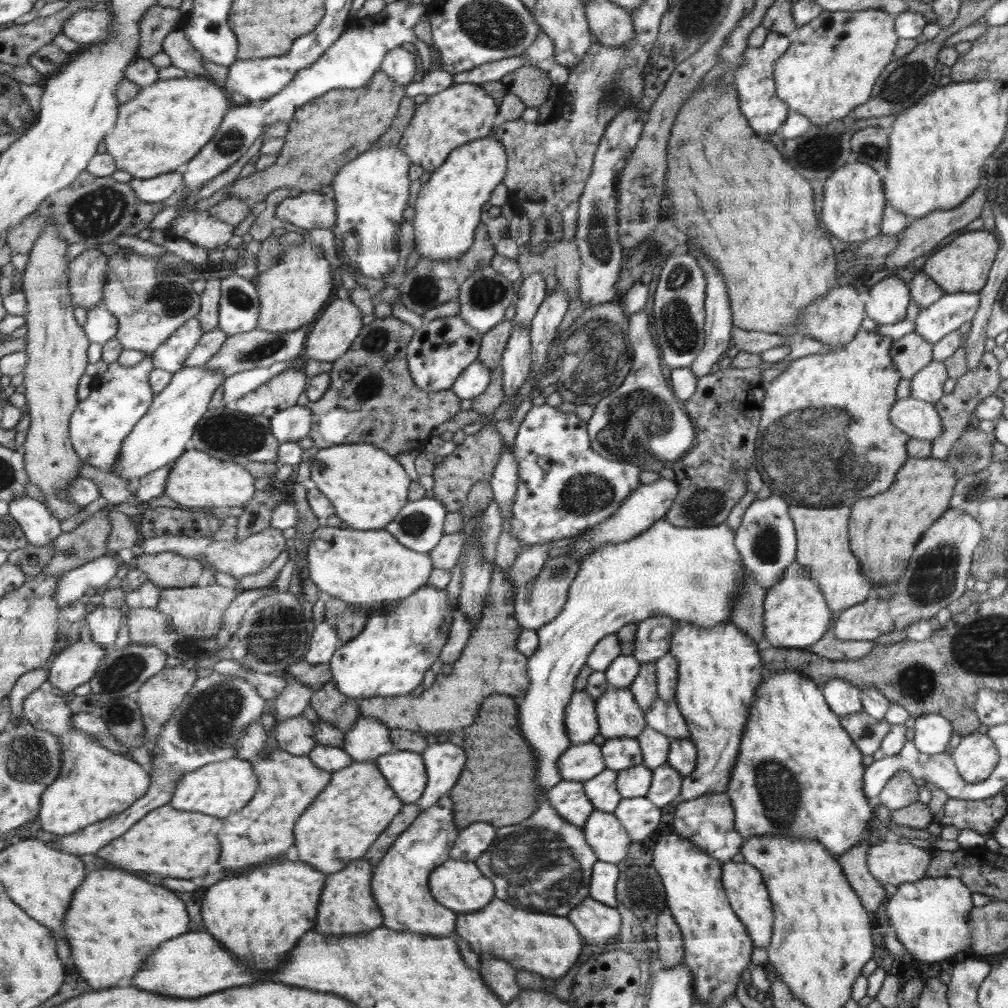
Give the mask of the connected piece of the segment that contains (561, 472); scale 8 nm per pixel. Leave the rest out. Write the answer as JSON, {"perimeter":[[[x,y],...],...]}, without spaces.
{"perimeter":[[[532,405],[516,432],[513,447],[518,462],[518,490],[512,502],[510,533],[525,545],[548,543],[597,527],[620,510],[632,491],[641,487],[642,468],[637,464],[606,459],[597,454],[590,442],[588,424],[573,412],[562,412],[558,407]]]}

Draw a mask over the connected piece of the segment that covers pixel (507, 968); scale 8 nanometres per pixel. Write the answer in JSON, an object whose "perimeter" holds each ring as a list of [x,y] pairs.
{"perimeter":[[[480,953],[479,971],[484,977],[485,984],[502,1000],[508,1003],[518,998],[521,994],[521,986],[517,984],[517,970],[509,964],[509,961],[491,957],[486,953]]]}

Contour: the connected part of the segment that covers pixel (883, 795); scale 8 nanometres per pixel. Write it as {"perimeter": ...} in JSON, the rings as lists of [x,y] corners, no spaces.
{"perimeter":[[[898,771],[879,792],[879,798],[890,811],[899,810],[919,801],[918,790],[916,779],[910,771]]]}

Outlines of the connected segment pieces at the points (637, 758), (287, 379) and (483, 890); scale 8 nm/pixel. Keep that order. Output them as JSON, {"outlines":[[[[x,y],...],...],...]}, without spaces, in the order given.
{"outlines":[[[[636,738],[606,739],[601,752],[610,770],[621,771],[643,764],[641,748]]],[[[303,366],[286,370],[257,390],[242,396],[235,406],[246,414],[262,415],[270,419],[278,411],[286,411],[286,408],[297,405],[300,394],[308,386],[308,380]]],[[[449,859],[430,874],[432,896],[458,914],[488,907],[494,898],[494,884],[474,864],[474,861]]]]}

